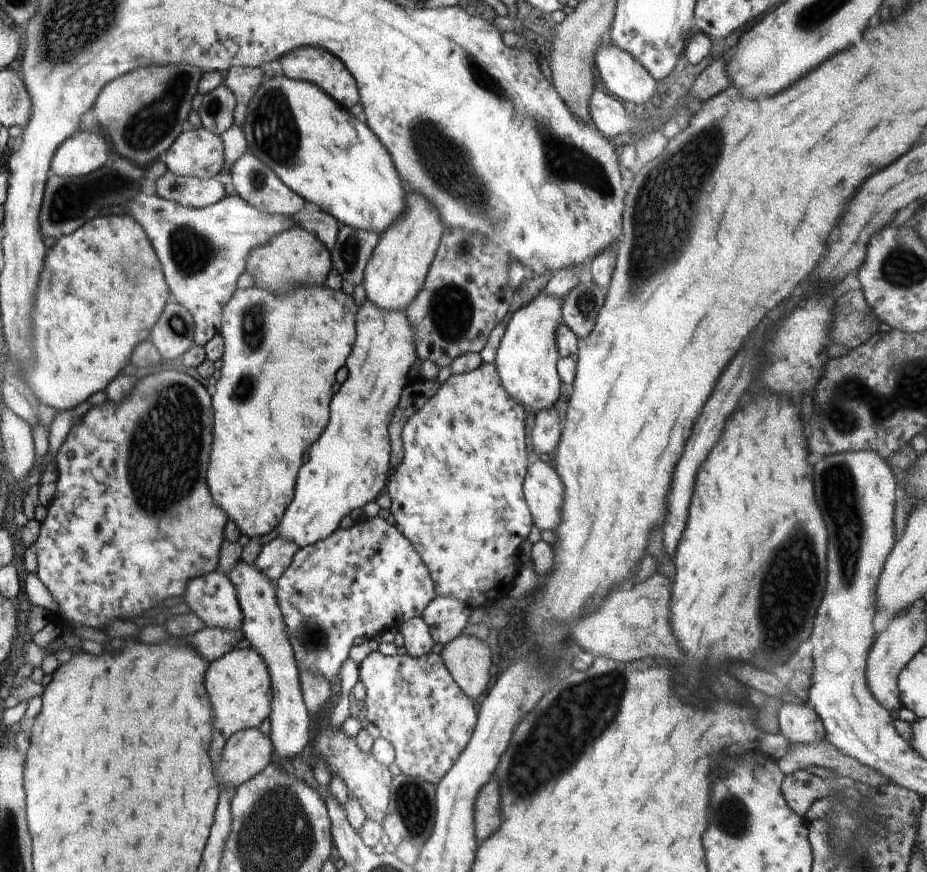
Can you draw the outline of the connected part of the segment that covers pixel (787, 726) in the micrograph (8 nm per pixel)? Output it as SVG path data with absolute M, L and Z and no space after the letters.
M784 702L777 711L781 733L792 743L817 745L826 739L823 720L806 704Z

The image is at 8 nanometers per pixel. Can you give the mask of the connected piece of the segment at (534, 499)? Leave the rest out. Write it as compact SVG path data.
M539 458L527 466L523 495L533 524L540 530L554 530L560 522L562 482L554 468Z

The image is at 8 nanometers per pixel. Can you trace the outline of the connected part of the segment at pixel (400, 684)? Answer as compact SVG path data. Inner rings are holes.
M377 650L368 654L357 665L359 680L365 684L367 690L362 712L365 724L374 724L380 730L381 736L393 744L395 763L402 774L424 778L429 783L437 785L472 738L477 721L476 702L464 694L452 678L442 657L433 652L412 658L408 653L396 653L389 657Z

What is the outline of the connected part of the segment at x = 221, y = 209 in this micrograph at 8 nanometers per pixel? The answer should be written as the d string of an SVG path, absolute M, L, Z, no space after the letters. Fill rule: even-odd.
M140 191L124 206L149 235L169 286L170 297L190 311L195 330L193 339L203 347L219 334L222 309L237 289L238 278L247 270L250 251L296 226L291 217L260 212L236 194L226 195L216 204L196 209Z

